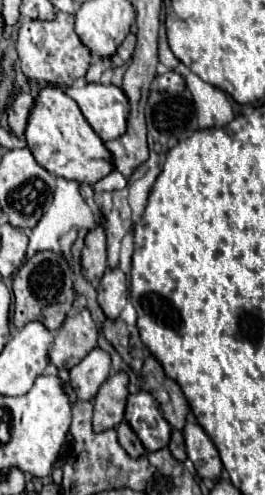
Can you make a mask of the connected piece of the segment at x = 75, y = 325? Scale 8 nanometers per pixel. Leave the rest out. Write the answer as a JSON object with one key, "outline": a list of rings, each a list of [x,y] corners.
{"outline":[[[86,309],[68,317],[64,325],[56,331],[54,345],[48,353],[48,361],[56,369],[72,369],[78,365],[94,347],[98,339],[98,329]]]}

